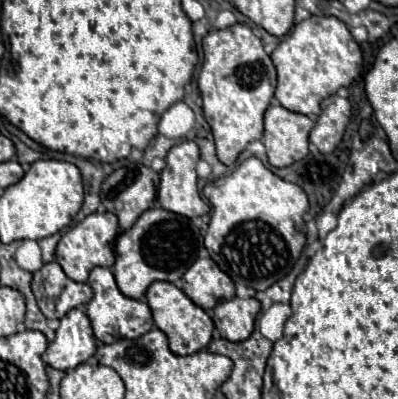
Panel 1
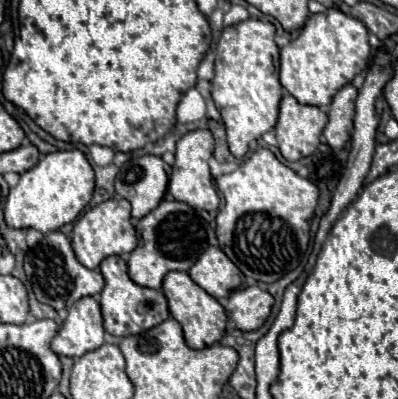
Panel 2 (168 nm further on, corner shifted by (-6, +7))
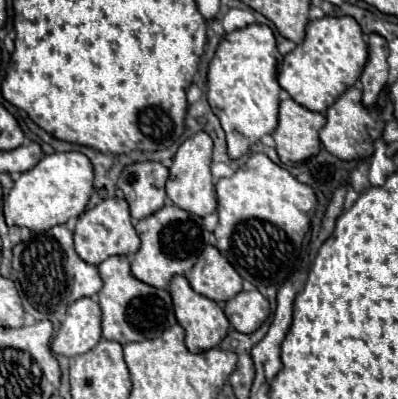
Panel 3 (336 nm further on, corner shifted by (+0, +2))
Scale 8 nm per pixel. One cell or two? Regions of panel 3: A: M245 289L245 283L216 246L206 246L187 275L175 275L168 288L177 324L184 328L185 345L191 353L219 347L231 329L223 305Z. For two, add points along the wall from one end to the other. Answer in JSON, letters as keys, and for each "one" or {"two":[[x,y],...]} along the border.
{"A":{"two":[[186,275],[187,281],[197,292],[222,305]]}}

